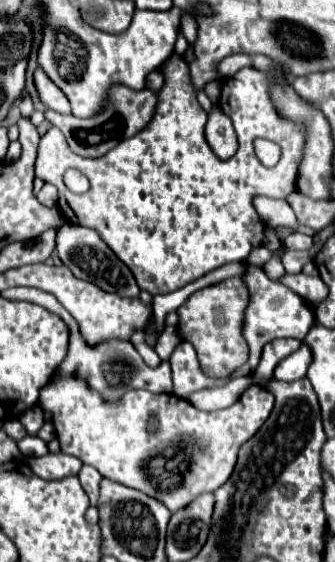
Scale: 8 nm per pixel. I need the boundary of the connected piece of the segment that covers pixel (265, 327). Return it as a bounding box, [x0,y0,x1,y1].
[234,265,314,377]

